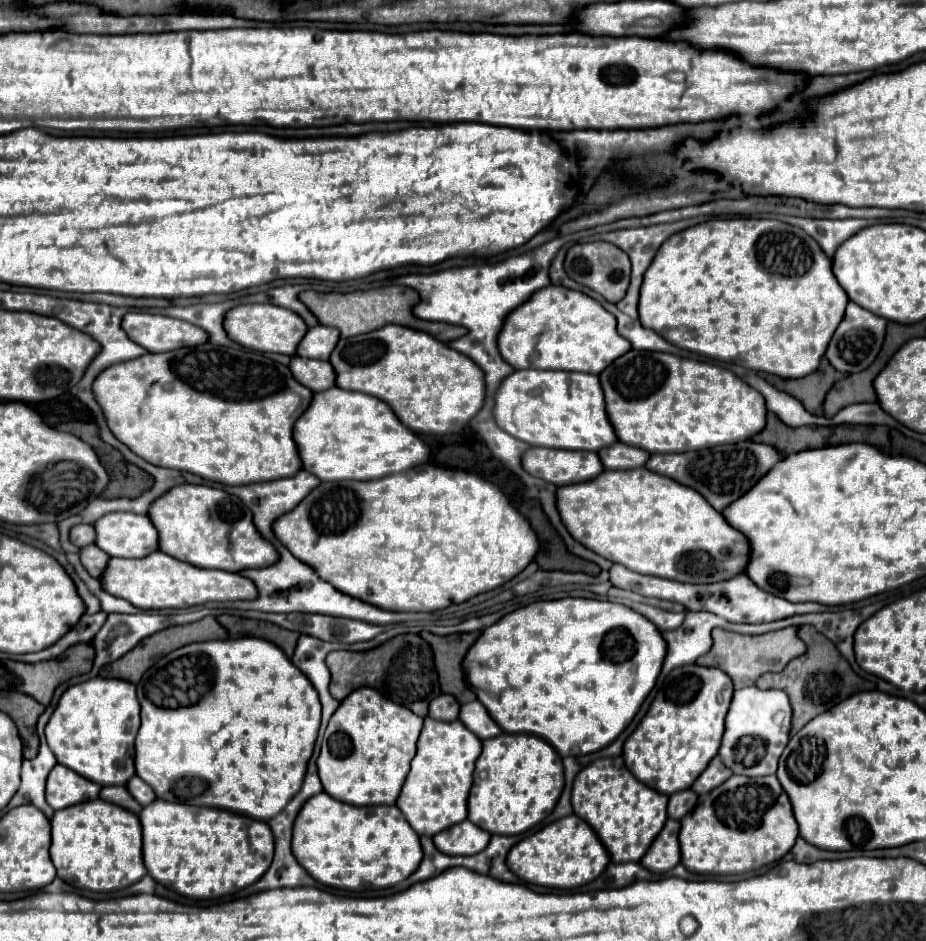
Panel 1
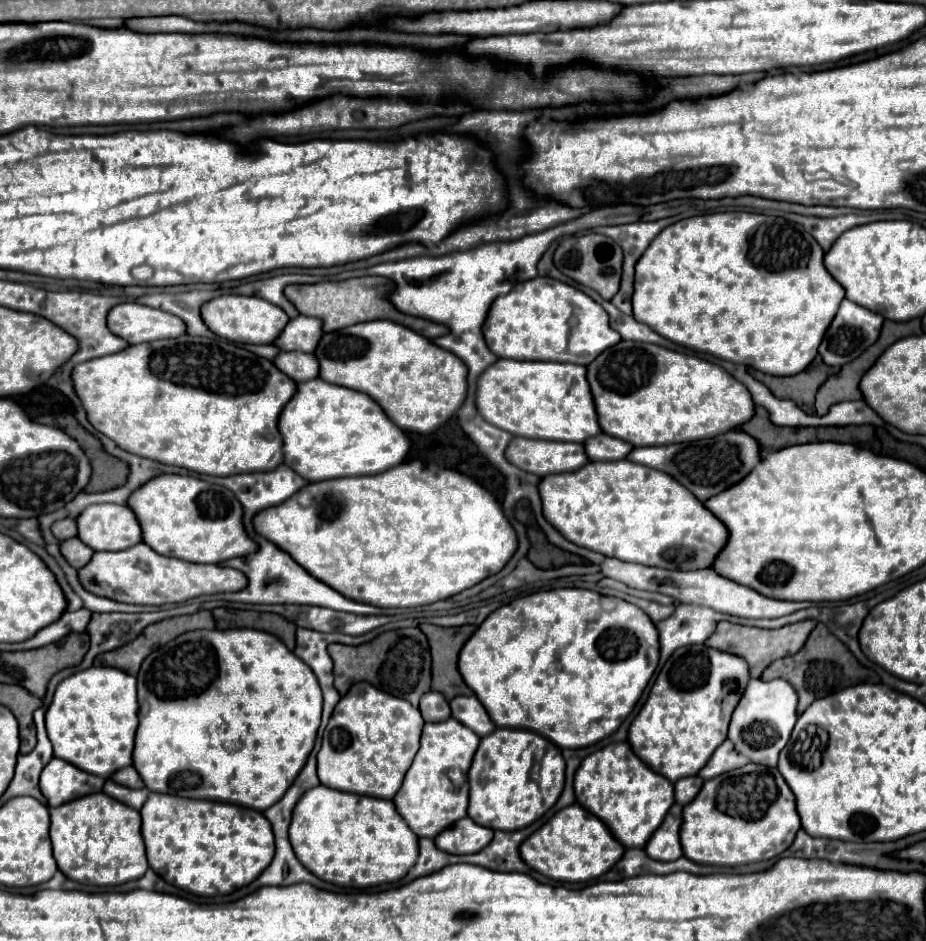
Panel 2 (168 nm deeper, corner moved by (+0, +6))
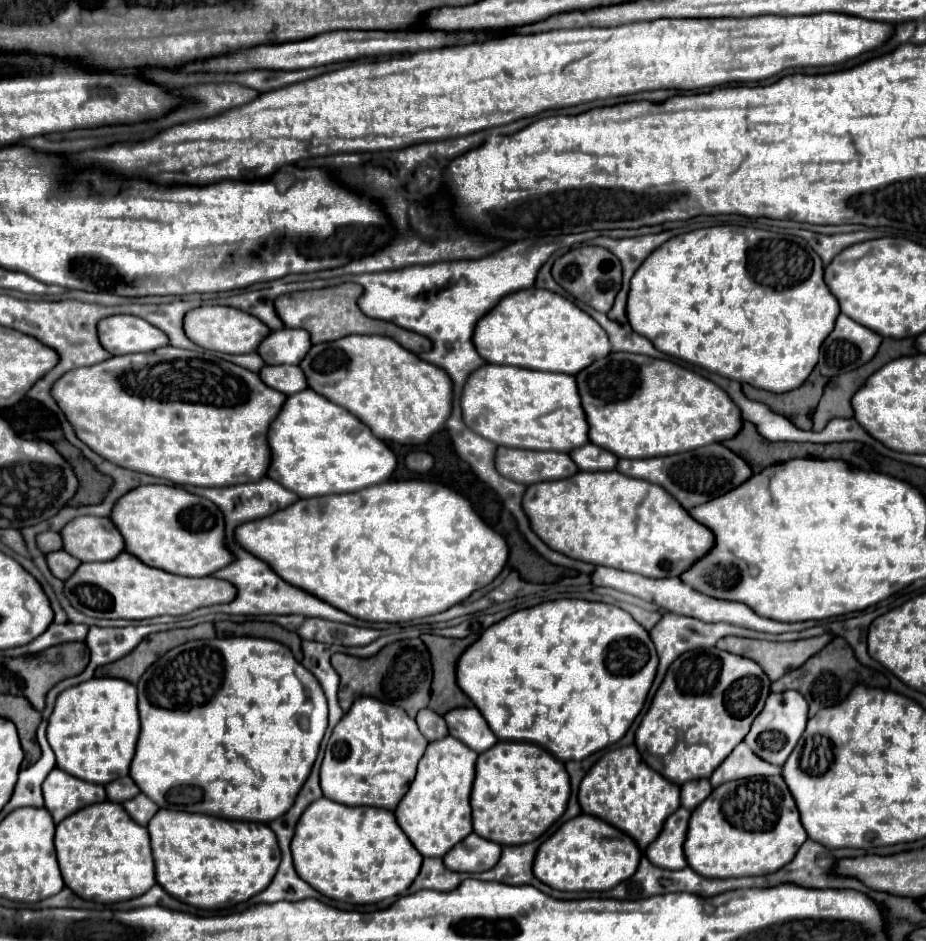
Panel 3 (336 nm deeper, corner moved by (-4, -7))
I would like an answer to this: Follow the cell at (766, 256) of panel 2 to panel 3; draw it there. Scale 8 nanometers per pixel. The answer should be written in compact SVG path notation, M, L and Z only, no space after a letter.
M712 226L712 228L702 228L702 230L694 230L688 234L680 234L676 238L670 238L668 242L664 242L664 246L660 246L660 250L654 250L648 256L648 262L644 262L644 266L640 266L640 270L636 270L636 274L632 276L626 312L628 312L630 326L638 334L644 334L660 352L680 358L684 362L690 362L694 366L706 368L708 372L716 372L730 380L748 382L756 388L780 394L780 392L790 392L806 382L806 378L818 364L822 342L834 330L834 322L840 314L840 306L836 298L832 296L832 292L828 290L828 286L824 284L822 260L810 246L792 242L792 238L788 240L770 230L758 230L758 228L748 228L748 226Z

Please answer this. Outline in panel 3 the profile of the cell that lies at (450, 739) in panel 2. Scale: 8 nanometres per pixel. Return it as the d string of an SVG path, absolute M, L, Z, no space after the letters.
M452 736L428 744L418 764L418 774L394 812L398 826L422 856L442 858L456 842L462 842L472 832L470 790L476 758L478 754L472 748Z

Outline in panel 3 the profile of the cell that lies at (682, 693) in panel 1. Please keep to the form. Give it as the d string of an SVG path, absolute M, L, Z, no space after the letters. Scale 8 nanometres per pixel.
M716 648L690 650L668 668L664 682L636 730L636 748L652 770L678 786L690 780L710 778L730 750L744 740L768 692L770 680L756 662Z

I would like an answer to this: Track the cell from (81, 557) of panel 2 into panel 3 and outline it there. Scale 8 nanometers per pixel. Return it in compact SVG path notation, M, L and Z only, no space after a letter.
M66 550L46 554L46 560L48 560L48 566L50 566L52 574L60 580L68 580L78 570L78 566L82 564L78 558L70 556Z

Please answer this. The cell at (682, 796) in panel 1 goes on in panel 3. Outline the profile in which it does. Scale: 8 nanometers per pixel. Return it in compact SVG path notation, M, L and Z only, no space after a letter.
M692 780L686 782L682 788L682 796L680 796L680 804L686 810L694 810L700 802L704 802L704 798L712 792L712 786L708 780Z

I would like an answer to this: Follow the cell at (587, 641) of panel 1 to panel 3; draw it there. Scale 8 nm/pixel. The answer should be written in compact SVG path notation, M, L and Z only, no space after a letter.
M554 600L518 610L492 624L460 656L456 676L462 692L484 714L498 740L534 742L562 762L586 756L616 744L640 714L654 682L658 656L650 634L622 608L586 600Z

